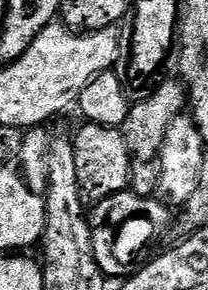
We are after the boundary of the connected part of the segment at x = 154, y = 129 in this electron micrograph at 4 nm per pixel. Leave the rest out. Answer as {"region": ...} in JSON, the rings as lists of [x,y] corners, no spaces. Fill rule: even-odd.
{"region":[[[168,78],[150,95],[142,96],[138,101],[132,102],[129,117],[122,125],[123,136],[131,154],[131,182],[130,190],[138,195],[148,197],[155,195],[157,185],[161,181],[161,153],[165,145],[169,125],[179,115],[184,114],[187,102],[187,88],[178,78]]]}

